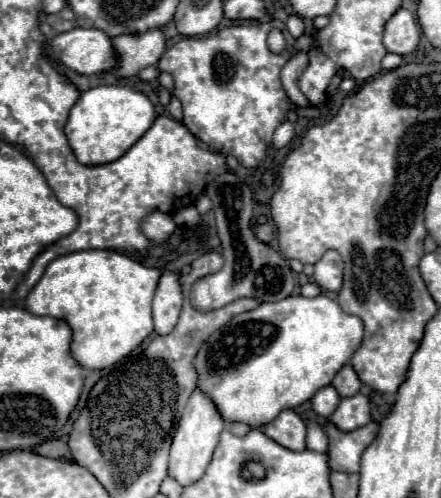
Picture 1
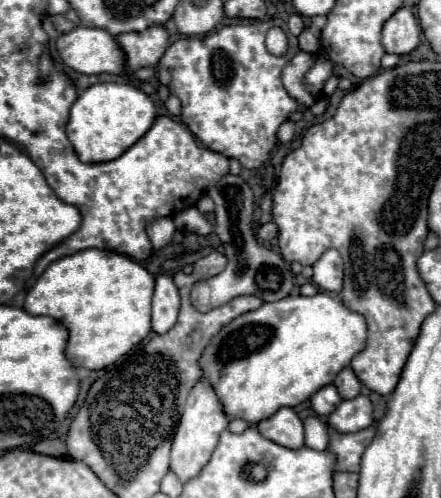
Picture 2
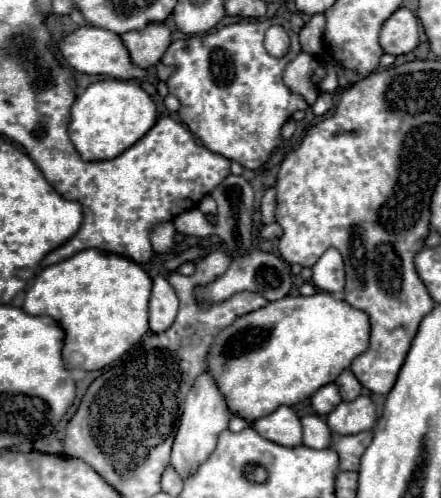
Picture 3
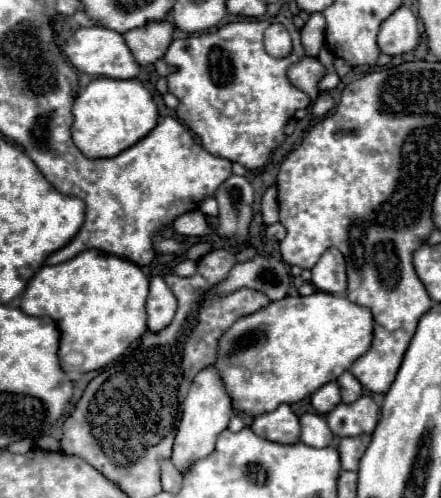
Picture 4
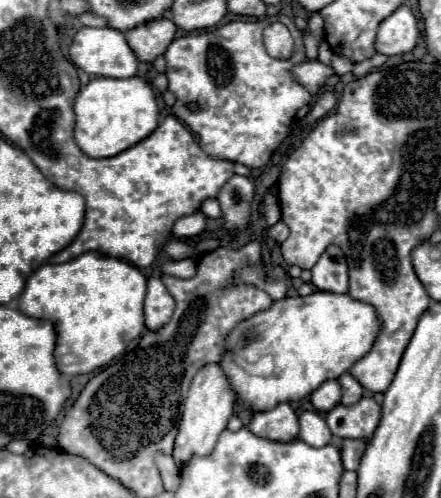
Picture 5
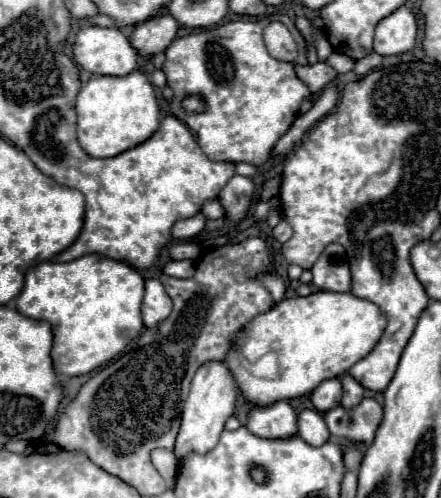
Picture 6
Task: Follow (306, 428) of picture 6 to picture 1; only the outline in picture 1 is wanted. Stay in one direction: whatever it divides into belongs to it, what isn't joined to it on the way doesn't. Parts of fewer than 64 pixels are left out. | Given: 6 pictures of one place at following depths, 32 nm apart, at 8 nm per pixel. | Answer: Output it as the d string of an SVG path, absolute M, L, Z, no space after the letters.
M308 422L308 432L306 432L306 446L314 452L326 452L328 448L328 438L324 436L324 430L316 422Z

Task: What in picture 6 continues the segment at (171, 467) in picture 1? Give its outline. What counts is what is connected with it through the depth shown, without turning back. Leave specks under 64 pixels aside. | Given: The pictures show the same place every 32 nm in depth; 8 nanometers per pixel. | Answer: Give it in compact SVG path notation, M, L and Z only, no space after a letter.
M208 362L198 368L192 380L188 400L182 410L182 424L174 446L174 454L178 460L184 460L192 452L208 454L216 446L216 440L220 438L220 432L224 430L226 420L234 414L236 398L238 398L238 390L234 386L230 372L224 368L222 362Z

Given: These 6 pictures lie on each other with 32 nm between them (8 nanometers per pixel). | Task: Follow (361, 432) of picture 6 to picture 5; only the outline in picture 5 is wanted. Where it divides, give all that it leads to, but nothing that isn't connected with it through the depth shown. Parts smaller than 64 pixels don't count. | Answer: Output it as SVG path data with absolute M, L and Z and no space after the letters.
M364 396L352 406L338 404L326 414L326 422L338 438L372 438L372 432L380 422L380 406L374 398Z

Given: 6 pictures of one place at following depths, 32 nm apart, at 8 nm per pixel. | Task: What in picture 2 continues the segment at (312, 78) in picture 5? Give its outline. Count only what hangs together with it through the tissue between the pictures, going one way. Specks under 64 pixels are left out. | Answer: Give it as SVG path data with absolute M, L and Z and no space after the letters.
M298 52L282 70L281 79L284 88L288 90L288 94L302 106L310 108L314 104L314 98L308 96L308 92L304 92L302 86L302 78L304 72L308 70L308 64L312 64L312 56L308 52Z

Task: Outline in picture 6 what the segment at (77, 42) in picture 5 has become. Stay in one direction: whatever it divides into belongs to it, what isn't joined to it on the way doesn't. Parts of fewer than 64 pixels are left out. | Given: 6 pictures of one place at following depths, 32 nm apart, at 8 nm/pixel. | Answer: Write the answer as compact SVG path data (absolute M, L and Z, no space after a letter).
M86 26L72 46L74 62L90 74L128 76L138 68L138 54L118 28Z

